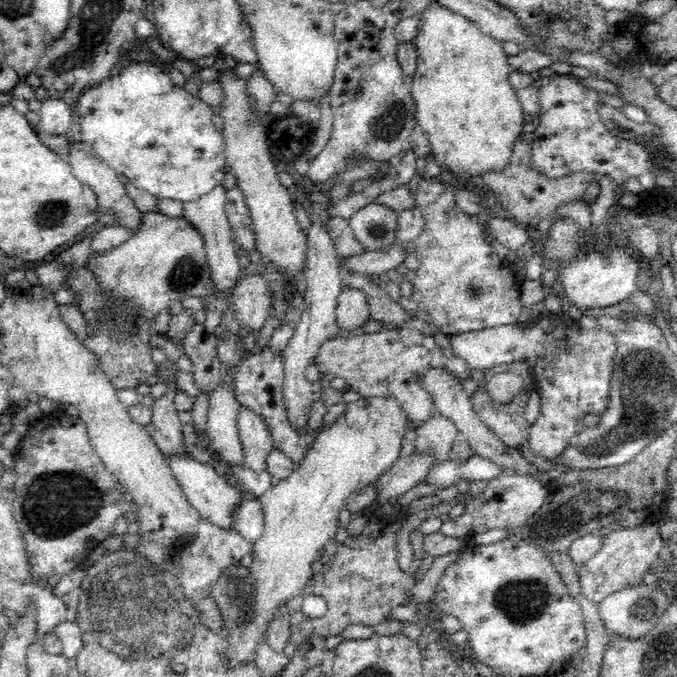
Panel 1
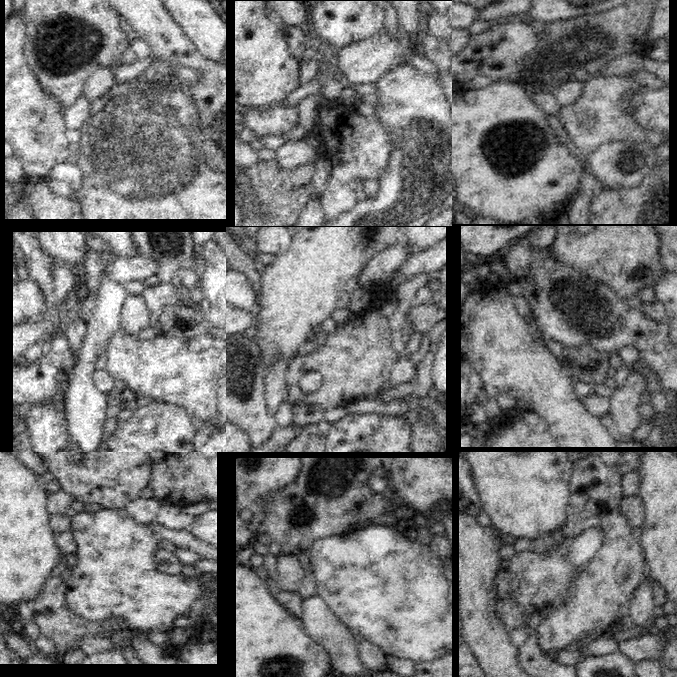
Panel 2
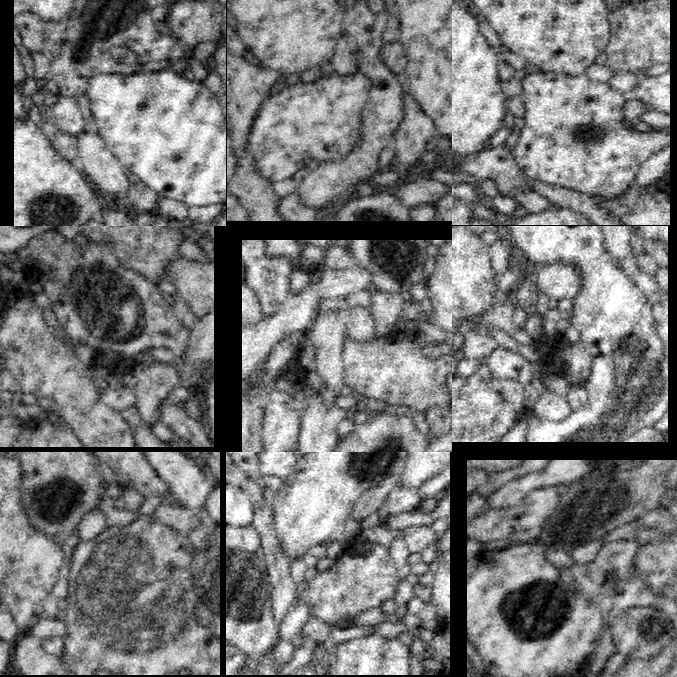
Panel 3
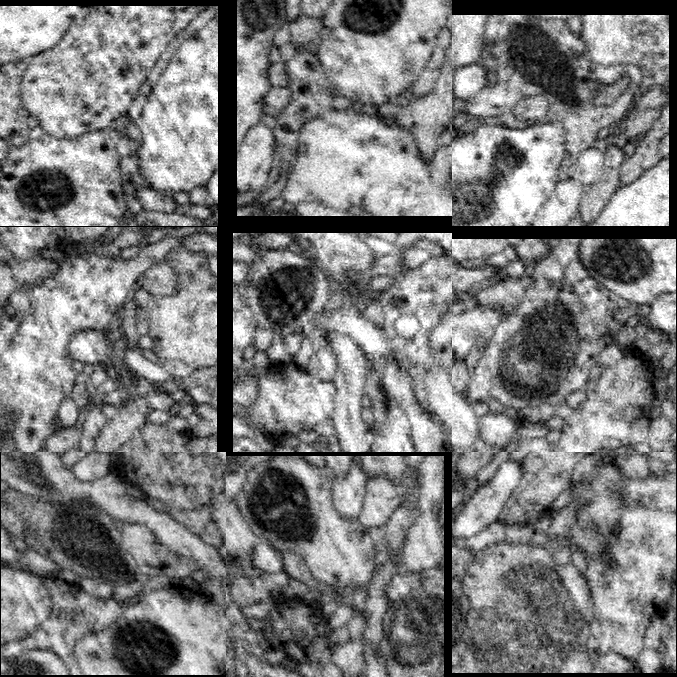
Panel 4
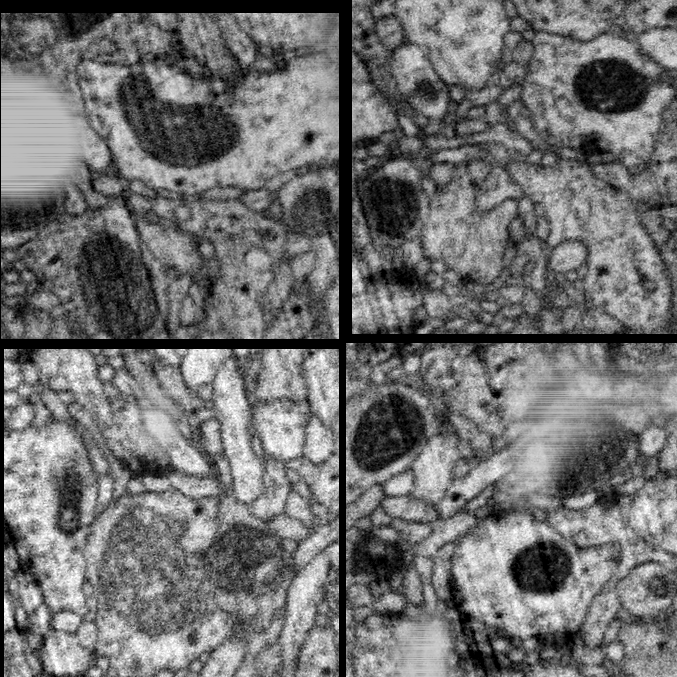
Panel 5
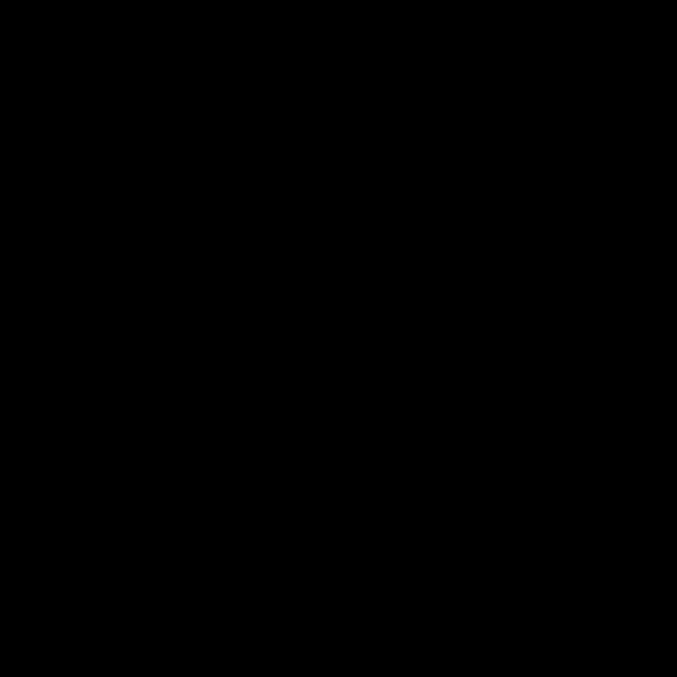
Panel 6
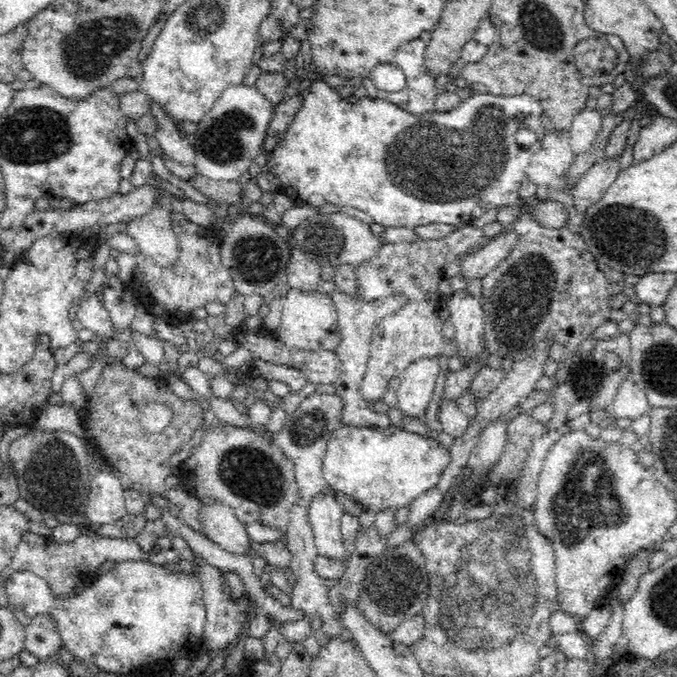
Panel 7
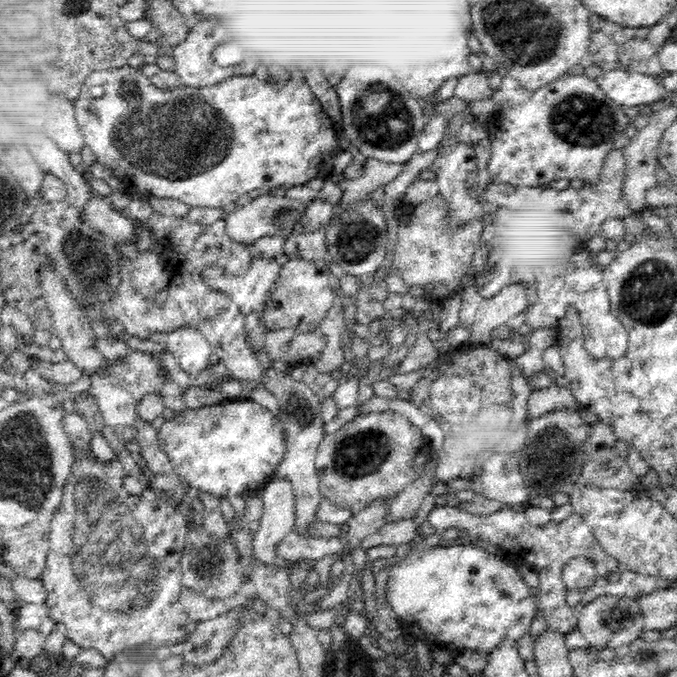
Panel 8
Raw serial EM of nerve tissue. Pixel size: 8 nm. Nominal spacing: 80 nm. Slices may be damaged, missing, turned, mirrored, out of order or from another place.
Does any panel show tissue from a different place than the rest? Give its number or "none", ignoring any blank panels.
none

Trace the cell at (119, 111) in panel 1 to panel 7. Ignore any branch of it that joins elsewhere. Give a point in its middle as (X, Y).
(406, 171)

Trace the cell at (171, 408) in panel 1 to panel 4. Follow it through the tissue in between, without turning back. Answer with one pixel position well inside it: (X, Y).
(496, 430)

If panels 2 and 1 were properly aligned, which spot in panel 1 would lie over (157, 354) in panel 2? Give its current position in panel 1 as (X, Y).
(370, 348)

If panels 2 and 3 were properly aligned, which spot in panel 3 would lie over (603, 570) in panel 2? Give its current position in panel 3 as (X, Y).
(371, 114)

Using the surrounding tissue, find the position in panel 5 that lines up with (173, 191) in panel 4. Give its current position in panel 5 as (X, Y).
(481, 96)

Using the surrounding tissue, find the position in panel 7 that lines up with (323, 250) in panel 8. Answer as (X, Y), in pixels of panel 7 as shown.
(288, 271)

